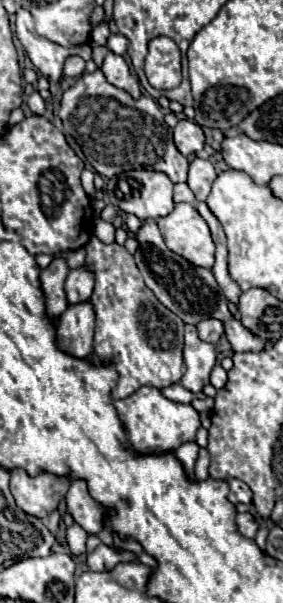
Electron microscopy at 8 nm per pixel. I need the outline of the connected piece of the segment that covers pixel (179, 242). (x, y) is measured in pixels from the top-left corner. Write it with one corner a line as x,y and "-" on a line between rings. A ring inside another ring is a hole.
176,204
168,216
156,220
166,246
194,266
214,266
214,242
208,224
192,204

